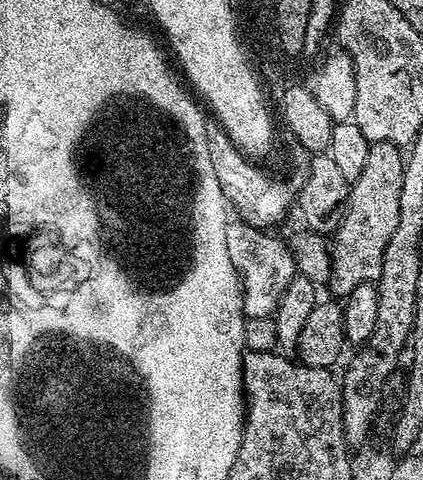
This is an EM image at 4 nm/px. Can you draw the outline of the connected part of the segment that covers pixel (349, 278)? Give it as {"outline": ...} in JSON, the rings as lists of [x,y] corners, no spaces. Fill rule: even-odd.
{"outline":[[[374,141],[369,144],[366,167],[362,167],[362,175],[351,182],[342,216],[334,229],[336,238],[330,241],[330,286],[337,293],[337,298],[347,297],[354,287],[362,283],[374,283],[382,275],[382,255],[386,255],[386,243],[390,243],[390,235],[394,235],[394,227],[398,227],[400,218],[398,195],[402,193],[404,158],[401,146],[392,141]]]}

